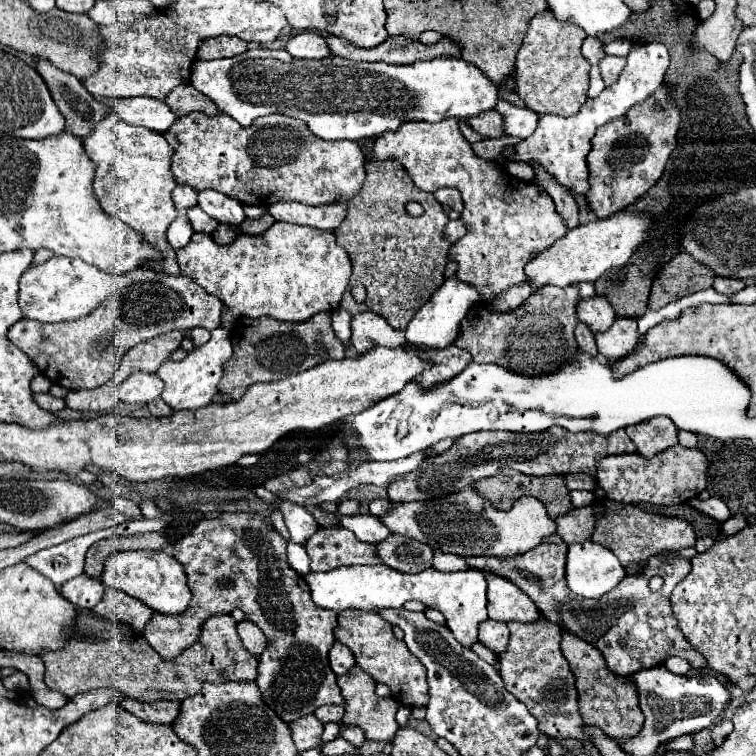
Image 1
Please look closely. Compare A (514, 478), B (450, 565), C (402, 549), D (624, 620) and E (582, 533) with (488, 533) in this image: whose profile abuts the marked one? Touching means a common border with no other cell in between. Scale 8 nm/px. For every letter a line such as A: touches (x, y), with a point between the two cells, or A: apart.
A: touches (513, 502)
B: touches (449, 552)
C: touches (414, 539)
D: touches (506, 555)
E: touches (556, 525)

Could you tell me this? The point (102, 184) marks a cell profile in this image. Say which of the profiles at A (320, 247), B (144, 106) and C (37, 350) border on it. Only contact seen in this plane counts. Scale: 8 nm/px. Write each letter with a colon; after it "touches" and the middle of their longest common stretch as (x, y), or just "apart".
A: touches (177, 262)
B: touches (129, 123)
C: touches (163, 272)

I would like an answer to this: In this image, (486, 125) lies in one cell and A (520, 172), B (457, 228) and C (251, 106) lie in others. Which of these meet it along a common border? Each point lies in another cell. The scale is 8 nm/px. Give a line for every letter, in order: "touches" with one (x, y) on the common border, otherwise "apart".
A: apart
B: apart
C: touches (480, 113)

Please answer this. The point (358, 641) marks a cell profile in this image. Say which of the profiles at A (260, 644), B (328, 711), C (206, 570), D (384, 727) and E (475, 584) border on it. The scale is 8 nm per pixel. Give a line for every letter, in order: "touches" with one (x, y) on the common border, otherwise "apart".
A: apart
B: apart
C: touches (334, 627)
D: touches (366, 673)
E: touches (358, 609)

